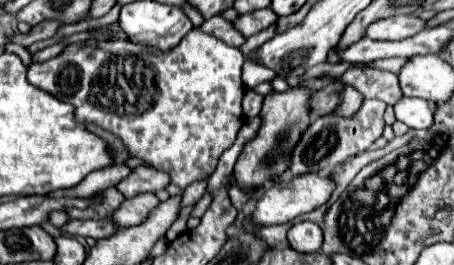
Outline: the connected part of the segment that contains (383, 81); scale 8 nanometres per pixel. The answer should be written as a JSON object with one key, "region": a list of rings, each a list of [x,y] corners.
{"region":[[[352,68],[342,80],[356,88],[364,98],[380,98],[388,106],[394,106],[400,100],[402,92],[398,86],[398,76],[378,68]]]}

